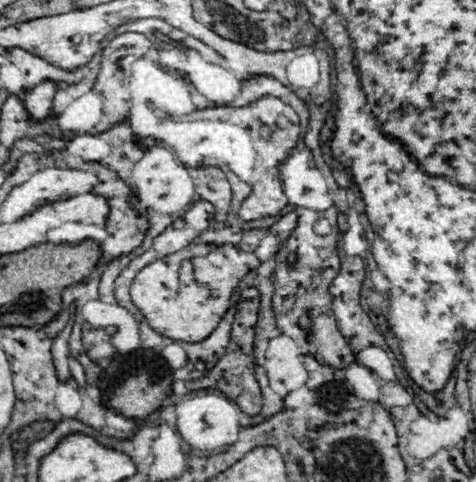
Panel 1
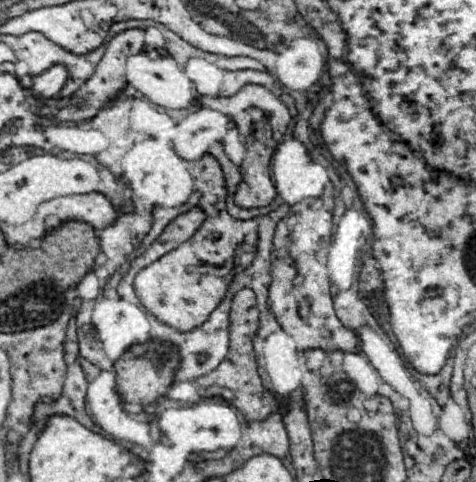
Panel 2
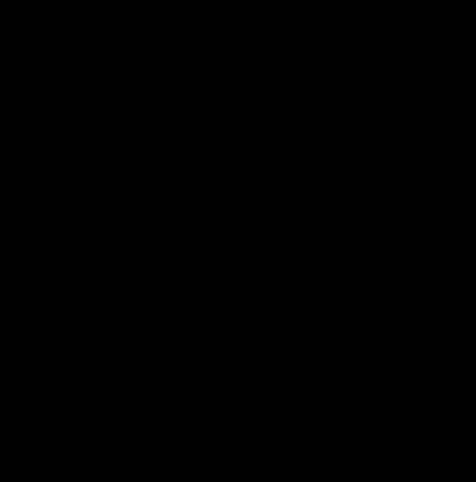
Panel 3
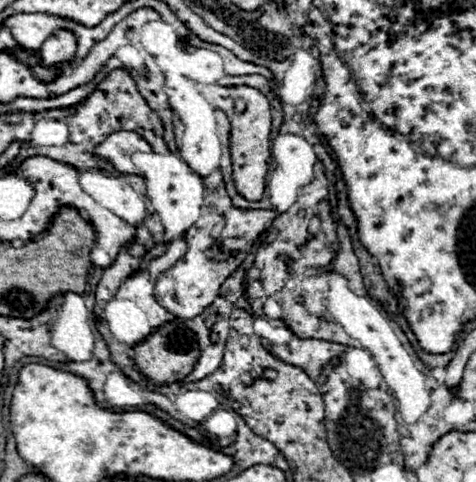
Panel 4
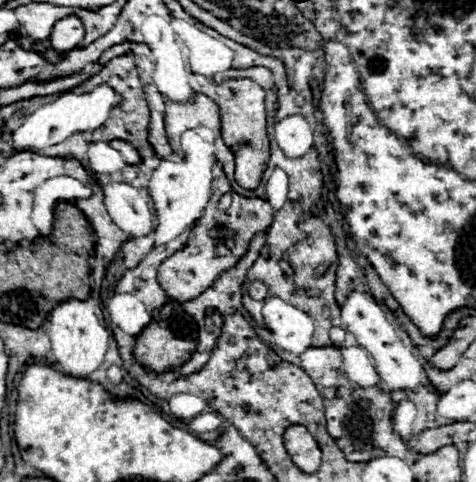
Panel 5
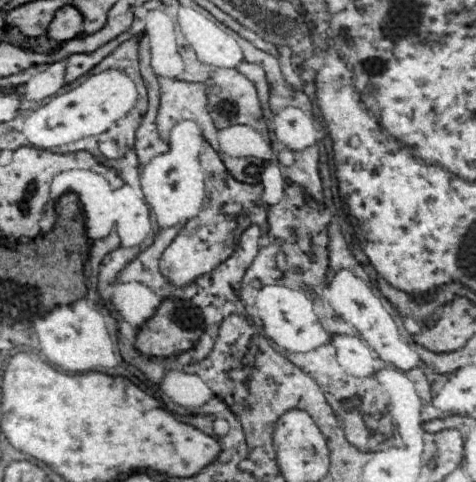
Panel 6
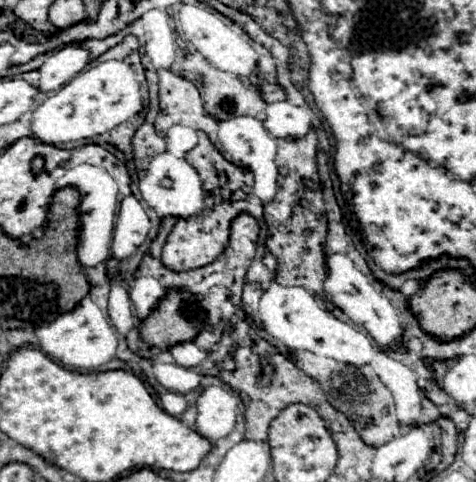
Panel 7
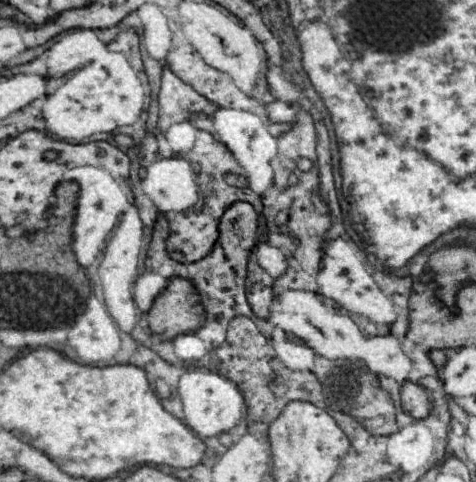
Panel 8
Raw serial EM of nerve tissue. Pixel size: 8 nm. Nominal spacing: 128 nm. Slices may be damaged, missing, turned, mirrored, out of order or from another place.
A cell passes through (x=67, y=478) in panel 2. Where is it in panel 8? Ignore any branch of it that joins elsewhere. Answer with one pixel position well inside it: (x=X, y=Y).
(x=95, y=422)

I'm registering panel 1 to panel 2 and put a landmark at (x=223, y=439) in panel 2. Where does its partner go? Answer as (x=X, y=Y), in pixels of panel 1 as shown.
(x=223, y=435)

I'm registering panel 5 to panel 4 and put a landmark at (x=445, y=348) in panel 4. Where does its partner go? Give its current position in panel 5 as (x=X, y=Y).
(x=440, y=348)

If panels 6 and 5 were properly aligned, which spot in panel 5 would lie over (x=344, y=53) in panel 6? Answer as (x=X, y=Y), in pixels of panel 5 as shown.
(x=350, y=49)

